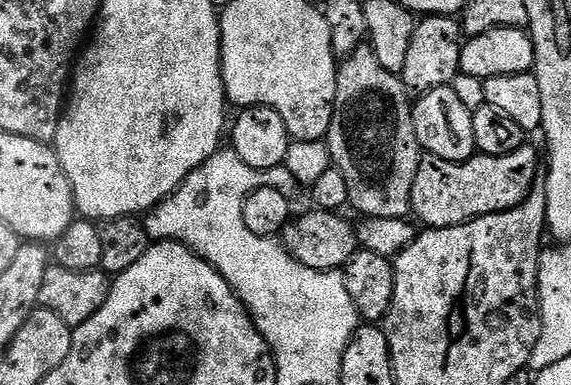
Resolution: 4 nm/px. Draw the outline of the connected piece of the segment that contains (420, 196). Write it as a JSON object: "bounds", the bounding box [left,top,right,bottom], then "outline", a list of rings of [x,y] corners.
{"bounds":[411,146,541,228],"outline":[[[530,146],[518,148],[513,150],[513,154],[504,156],[476,154],[464,164],[424,155],[417,166],[417,178],[413,178],[411,210],[414,219],[427,228],[448,228],[516,208],[537,183],[538,176],[535,175],[538,172],[540,175],[541,156]]]}

